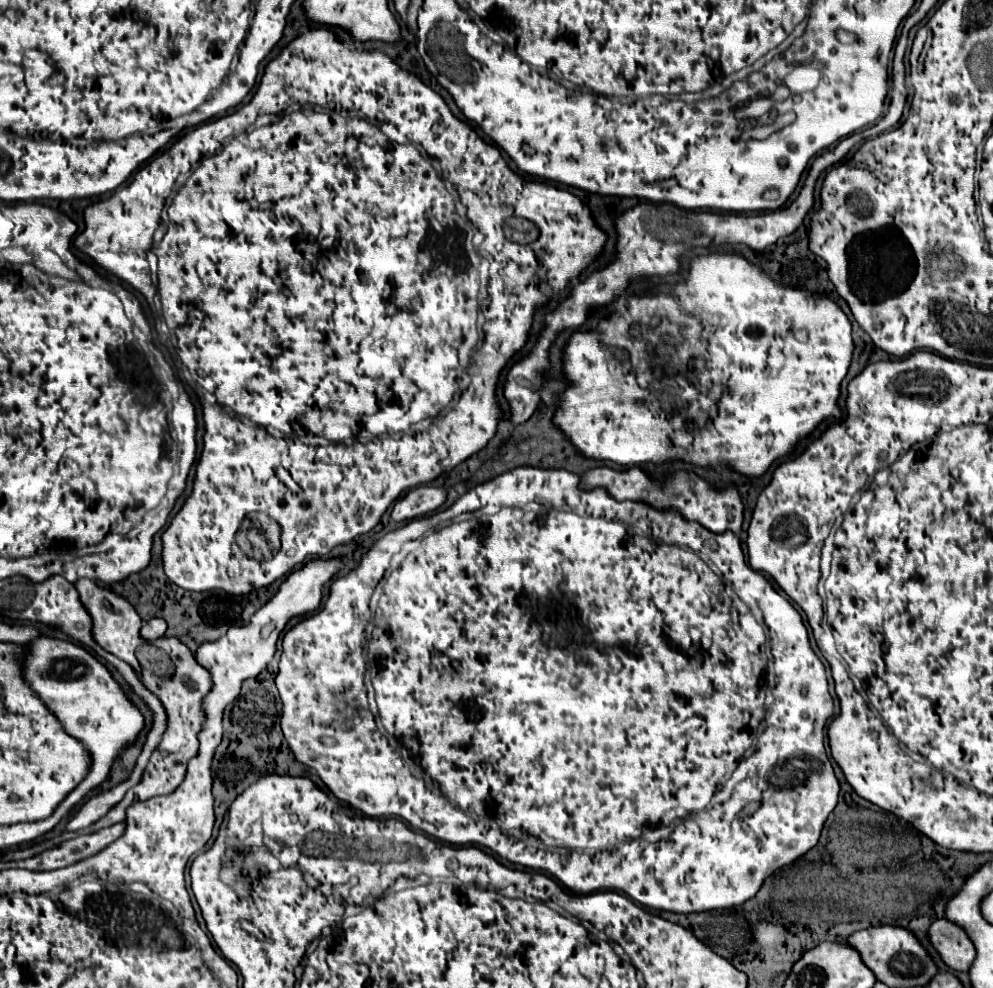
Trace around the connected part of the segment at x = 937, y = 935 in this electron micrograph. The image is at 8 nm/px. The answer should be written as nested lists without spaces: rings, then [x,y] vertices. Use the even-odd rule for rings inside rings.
[[[946,918],[936,920],[930,926],[930,940],[940,952],[942,960],[958,972],[970,970],[972,962],[976,960],[976,946],[972,944],[970,936],[966,936],[964,928],[956,926],[956,922]]]

